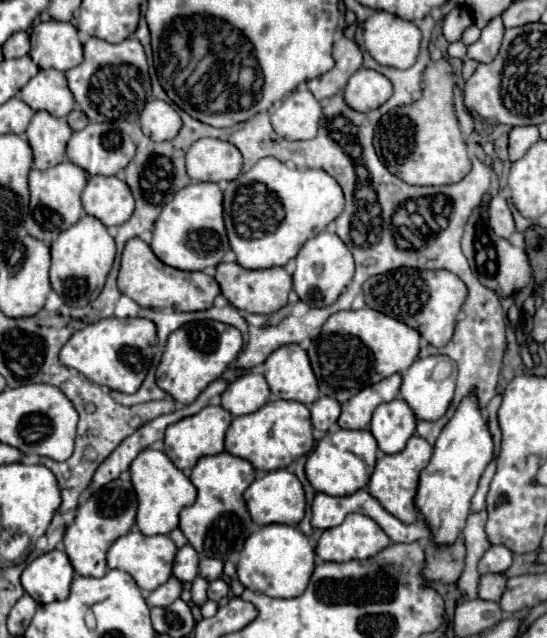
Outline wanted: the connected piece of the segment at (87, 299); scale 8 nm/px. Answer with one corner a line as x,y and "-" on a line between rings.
83,216
77,224
61,232
59,238
51,244
51,286
67,306
87,306
99,296
113,266
113,258
115,242
107,234
107,228
93,216

